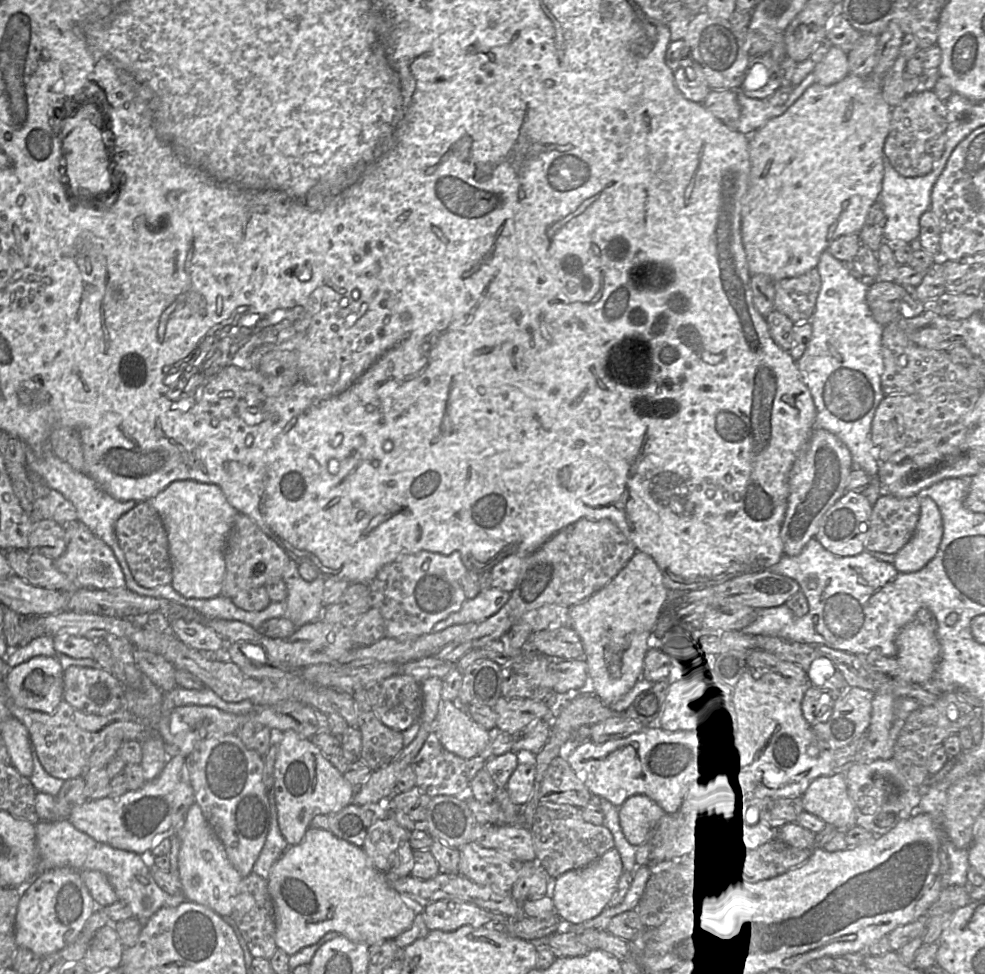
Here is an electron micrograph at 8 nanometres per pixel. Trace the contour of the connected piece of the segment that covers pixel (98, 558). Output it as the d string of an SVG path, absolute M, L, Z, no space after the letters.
M78 520L63 527L66 529L66 550L62 556L54 560L56 568L61 573L82 588L101 590L126 587L122 568L112 549L104 541Z

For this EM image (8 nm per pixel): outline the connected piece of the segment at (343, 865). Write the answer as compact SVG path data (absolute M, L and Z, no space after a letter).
M314 827L307 829L300 844L289 845L271 867L267 883L275 909L276 945L289 956L317 943L331 931L369 946L395 940L412 926L417 915L412 905L391 887L386 874L373 866L361 847Z

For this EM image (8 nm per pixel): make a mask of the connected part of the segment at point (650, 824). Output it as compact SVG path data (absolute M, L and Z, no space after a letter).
M646 795L631 796L619 807L622 831L636 847L648 841L664 815L664 810Z

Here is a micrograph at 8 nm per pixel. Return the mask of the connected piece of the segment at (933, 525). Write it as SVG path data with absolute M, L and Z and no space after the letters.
M929 497L920 499L920 517L913 537L895 555L894 567L901 573L923 569L937 554L943 537L941 513Z

